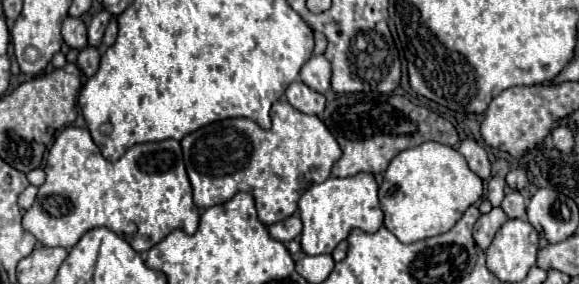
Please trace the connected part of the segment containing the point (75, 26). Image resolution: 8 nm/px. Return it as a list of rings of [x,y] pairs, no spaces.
[[[67,17],[63,21],[63,41],[71,47],[71,49],[83,49],[87,47],[87,27],[83,25],[81,19],[73,19],[73,17]]]

